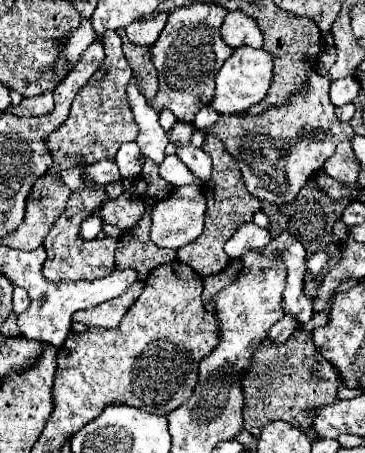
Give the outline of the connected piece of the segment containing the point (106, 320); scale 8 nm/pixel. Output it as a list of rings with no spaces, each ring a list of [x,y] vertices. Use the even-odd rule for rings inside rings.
[[[138,282],[134,284],[134,288],[128,288],[122,296],[114,298],[114,300],[108,300],[104,304],[98,304],[94,308],[88,308],[88,310],[80,310],[80,312],[74,312],[72,320],[74,322],[82,322],[86,326],[100,326],[100,328],[114,328],[120,324],[122,316],[128,312],[128,308],[136,302],[136,298],[142,294],[142,288],[144,284]]]

